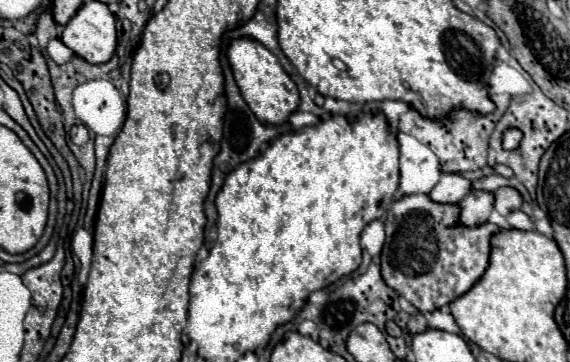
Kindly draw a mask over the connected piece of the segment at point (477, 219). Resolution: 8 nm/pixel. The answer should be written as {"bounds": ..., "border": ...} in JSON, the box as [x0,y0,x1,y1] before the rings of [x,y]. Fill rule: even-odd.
{"bounds":[458,190,494,228],"border":[[[470,190],[460,202],[460,218],[458,224],[466,228],[474,228],[480,224],[486,224],[492,208],[494,208],[494,196],[492,192],[482,190]]]}

